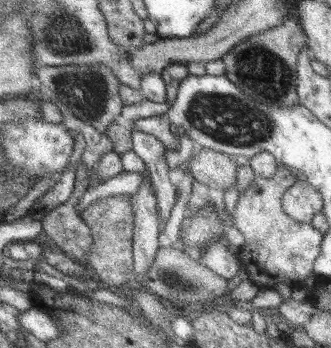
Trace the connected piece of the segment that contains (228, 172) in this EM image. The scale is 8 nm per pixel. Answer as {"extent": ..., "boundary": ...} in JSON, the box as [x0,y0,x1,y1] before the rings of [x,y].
{"extent":[187,147,238,192],"boundary":[[[195,147],[187,163],[194,179],[212,189],[224,192],[233,191],[237,180],[238,165],[226,153],[216,152],[205,147]]]}

